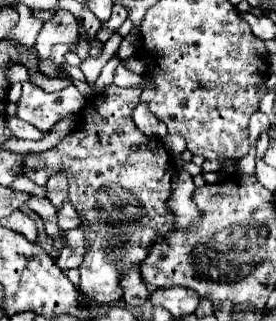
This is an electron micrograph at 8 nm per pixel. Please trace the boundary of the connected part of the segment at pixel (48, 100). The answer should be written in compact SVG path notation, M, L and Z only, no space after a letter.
M22 83L22 97L17 102L17 116L40 131L50 131L60 119L78 113L86 99L74 85L64 91L47 93L32 83Z

